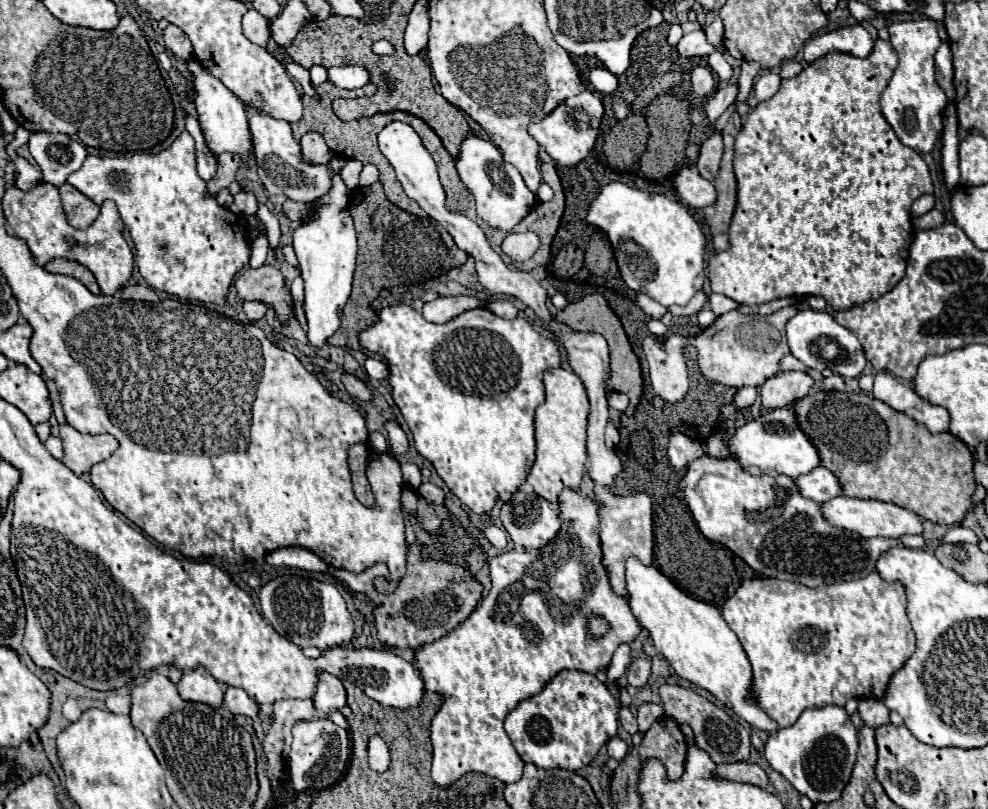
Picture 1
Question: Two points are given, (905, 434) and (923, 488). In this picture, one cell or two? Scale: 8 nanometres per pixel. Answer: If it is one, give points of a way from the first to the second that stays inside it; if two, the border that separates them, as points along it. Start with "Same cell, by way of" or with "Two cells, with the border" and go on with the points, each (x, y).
Same cell, by way of (937, 469)

